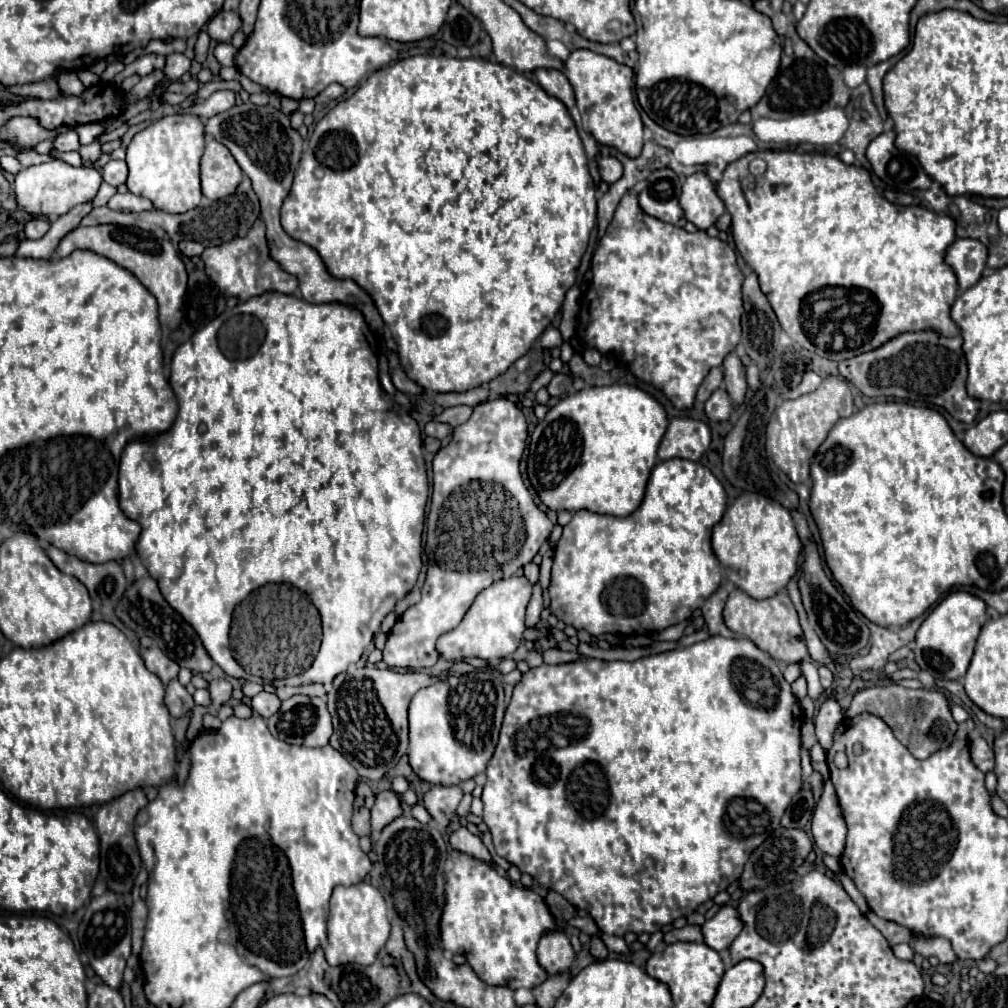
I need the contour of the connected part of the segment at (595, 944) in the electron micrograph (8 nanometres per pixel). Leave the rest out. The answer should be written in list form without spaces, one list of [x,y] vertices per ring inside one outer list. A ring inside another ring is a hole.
[[[592,936],[592,938],[590,938],[590,952],[592,952],[592,956],[598,958],[598,960],[604,960],[604,958],[608,956],[608,948],[606,948],[606,944],[602,942],[600,936]]]

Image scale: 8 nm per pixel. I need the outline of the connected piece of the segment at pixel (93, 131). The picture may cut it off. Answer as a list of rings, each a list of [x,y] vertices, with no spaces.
[[[82,124],[82,126],[76,126],[74,132],[78,132],[80,136],[80,144],[90,144],[104,132],[104,128],[102,124]]]

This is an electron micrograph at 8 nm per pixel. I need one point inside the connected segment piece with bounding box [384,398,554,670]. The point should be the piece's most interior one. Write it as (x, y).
(483, 525)

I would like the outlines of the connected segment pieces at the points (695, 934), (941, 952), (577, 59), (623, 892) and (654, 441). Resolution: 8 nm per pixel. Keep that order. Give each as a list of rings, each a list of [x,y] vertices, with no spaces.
[[[686,924],[682,928],[674,928],[674,930],[664,934],[666,944],[678,942],[678,940],[682,940],[682,942],[702,942],[704,940],[702,938],[702,928],[696,926],[696,924]]]
[[[912,934],[912,940],[910,940],[910,946],[914,948],[914,952],[922,954],[922,956],[936,956],[942,964],[952,964],[956,960],[956,954],[950,946],[948,940],[942,940],[938,936],[932,936],[932,938],[926,938],[926,936],[918,936],[918,934]]]
[[[574,50],[564,62],[564,74],[570,80],[576,106],[582,116],[582,128],[590,132],[600,144],[614,146],[622,154],[636,158],[642,152],[642,120],[634,106],[632,96],[632,78],[634,72],[630,66],[618,64],[616,60],[596,54],[592,50]]]
[[[710,636],[708,640],[696,642],[688,648],[668,650],[634,662],[576,660],[556,666],[542,664],[528,670],[514,686],[514,704],[510,700],[496,752],[486,770],[488,780],[482,794],[482,820],[490,828],[498,856],[510,864],[516,864],[520,872],[530,874],[542,886],[560,892],[570,904],[586,910],[604,934],[654,934],[666,924],[672,924],[676,918],[692,914],[698,904],[726,890],[736,878],[740,878],[750,852],[780,826],[782,814],[786,812],[792,796],[802,786],[800,724],[796,722],[798,714],[802,714],[800,702],[792,690],[786,694],[786,680],[782,676],[780,664],[748,638]]]
[[[632,384],[592,386],[554,404],[530,436],[528,478],[552,510],[590,510],[610,516],[632,514],[656,464],[658,444],[666,432],[664,406]]]

